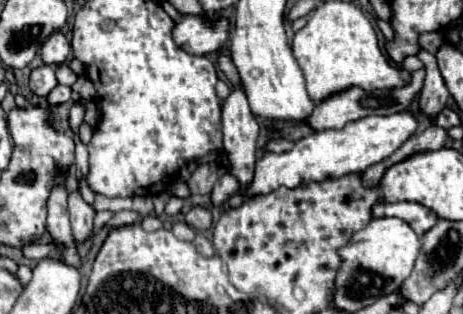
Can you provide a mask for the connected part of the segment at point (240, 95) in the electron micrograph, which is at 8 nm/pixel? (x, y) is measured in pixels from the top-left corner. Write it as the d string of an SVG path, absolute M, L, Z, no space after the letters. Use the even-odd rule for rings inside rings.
M226 46L220 48L220 56L218 56L218 66L220 70L224 72L224 76L228 78L228 82L232 84L232 92L228 94L228 98L222 102L222 132L224 132L224 150L230 158L230 164L232 164L232 174L238 178L238 182L242 186L246 186L252 176L254 176L254 164L256 164L256 140L258 140L258 134L260 134L260 126L254 118L254 114L250 112L250 106L248 106L248 98L246 98L246 92L240 84L240 76L238 76L238 70L234 68L234 62L232 62L232 56L230 56L230 50Z

